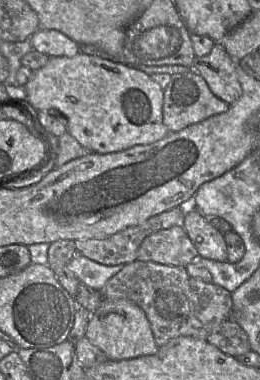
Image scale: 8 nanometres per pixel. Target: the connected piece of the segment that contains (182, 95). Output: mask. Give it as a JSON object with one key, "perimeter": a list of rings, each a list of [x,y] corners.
{"perimeter":[[[190,69],[187,72],[172,74],[168,85],[163,88],[162,120],[169,132],[177,132],[213,115],[221,114],[227,111],[229,106],[212,94],[201,75]]]}

